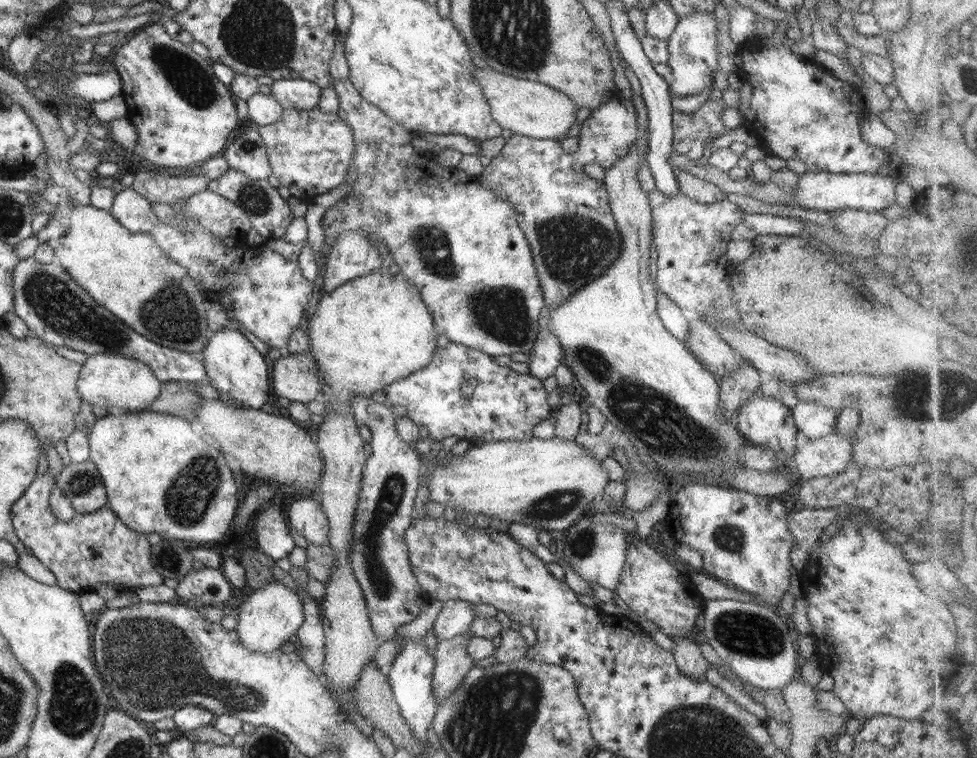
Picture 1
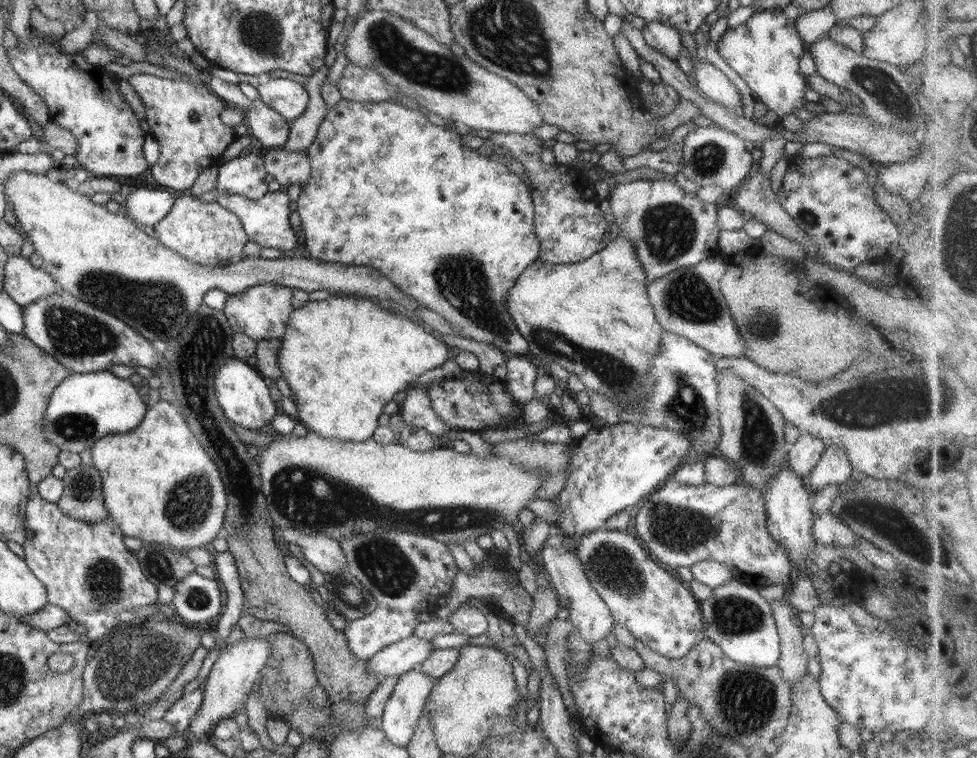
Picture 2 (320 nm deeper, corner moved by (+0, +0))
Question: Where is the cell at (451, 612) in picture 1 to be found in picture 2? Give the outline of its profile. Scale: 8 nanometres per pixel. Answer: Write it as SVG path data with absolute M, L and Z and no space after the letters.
M414 636L400 640L380 650L367 660L367 672L375 674L379 680L397 677L419 666L434 652L431 641Z

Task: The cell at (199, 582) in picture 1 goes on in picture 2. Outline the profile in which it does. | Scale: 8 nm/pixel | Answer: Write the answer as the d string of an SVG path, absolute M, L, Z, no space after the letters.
M193 573L173 587L172 616L189 625L204 626L222 612L222 592L215 579Z

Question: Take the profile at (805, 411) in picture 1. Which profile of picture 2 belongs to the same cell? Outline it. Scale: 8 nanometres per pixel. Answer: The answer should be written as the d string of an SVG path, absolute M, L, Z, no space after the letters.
M801 432L800 438L789 446L787 464L798 476L810 474L827 446L813 434Z

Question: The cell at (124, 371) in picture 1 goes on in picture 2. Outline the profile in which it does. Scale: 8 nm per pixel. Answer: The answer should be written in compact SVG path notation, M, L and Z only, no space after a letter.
M112 371L72 373L52 394L43 418L43 430L46 439L59 446L61 452L69 450L80 454L86 448L93 448L95 442L107 434L126 434L134 430L149 407L146 398L140 396L136 379L122 379Z

